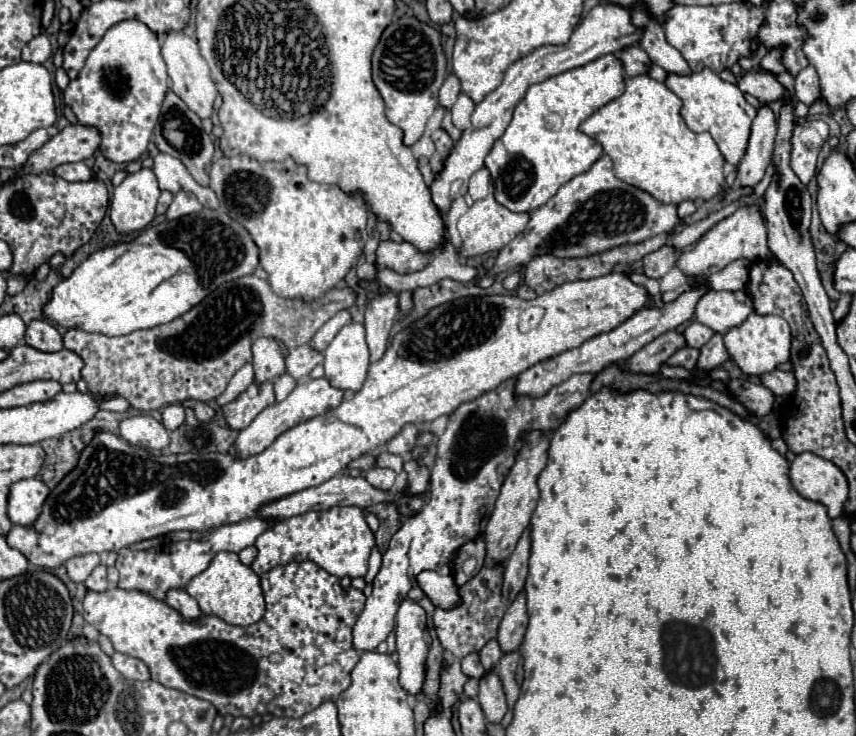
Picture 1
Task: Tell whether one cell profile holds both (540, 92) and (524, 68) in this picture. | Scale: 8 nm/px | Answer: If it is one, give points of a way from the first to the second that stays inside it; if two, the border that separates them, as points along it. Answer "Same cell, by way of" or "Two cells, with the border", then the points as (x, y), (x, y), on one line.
Two cells, with the border (512, 120), (515, 107), (525, 98), (527, 89), (531, 85), (542, 83), (549, 79), (549, 77), (554, 77), (559, 75), (559, 73), (572, 69)

